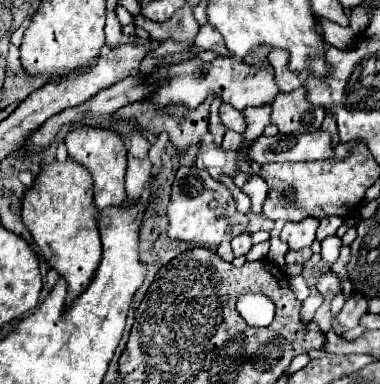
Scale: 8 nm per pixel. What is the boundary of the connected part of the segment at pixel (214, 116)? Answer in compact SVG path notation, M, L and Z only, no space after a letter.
M214 98L212 106L210 106L210 124L208 124L208 132L212 134L216 146L222 144L222 136L224 136L224 132L226 132L226 128L222 126L222 122L220 122L220 118L218 118L218 108L220 108L220 104L222 104L220 98Z

